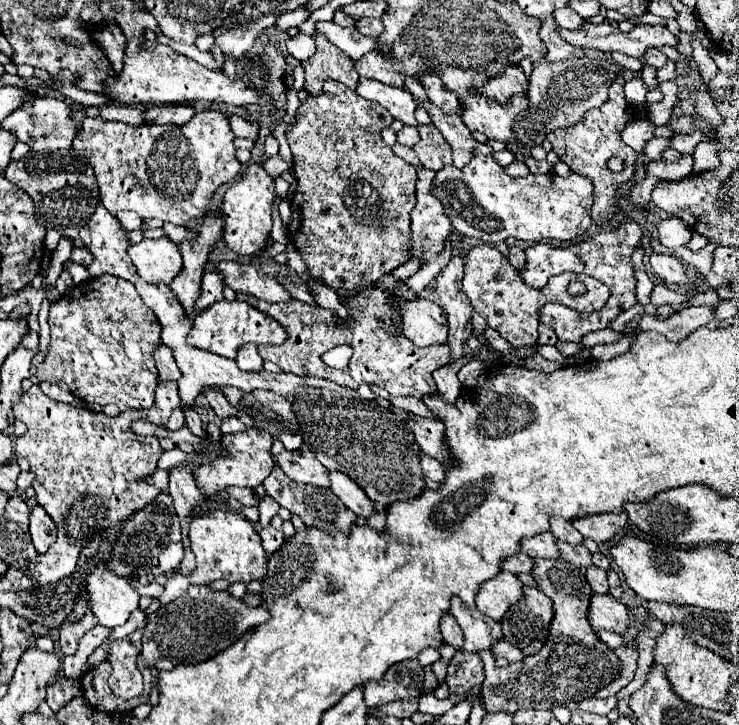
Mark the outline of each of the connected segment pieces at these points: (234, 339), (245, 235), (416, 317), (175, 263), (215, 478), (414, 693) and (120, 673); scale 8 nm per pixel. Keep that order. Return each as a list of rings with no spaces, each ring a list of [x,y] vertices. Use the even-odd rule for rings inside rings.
[[[219,301],[211,307],[197,313],[193,319],[193,329],[187,335],[187,343],[205,351],[211,351],[215,355],[223,355],[227,359],[235,359],[235,353],[245,343],[255,345],[279,345],[287,339],[287,333],[283,327],[271,319],[269,315],[257,311],[255,307],[249,307],[243,301]]]
[[[249,165],[247,173],[235,181],[221,205],[221,219],[223,219],[223,239],[239,255],[253,255],[257,253],[265,243],[271,233],[271,201],[275,197],[275,183],[273,179],[261,169],[261,165]]]
[[[401,297],[391,307],[397,317],[395,325],[417,347],[447,341],[447,315],[437,303],[421,297]]]
[[[167,237],[143,239],[141,243],[131,245],[127,253],[137,267],[139,277],[147,283],[169,285],[183,269],[179,247]]]
[[[250,428],[243,432],[223,435],[221,441],[227,447],[229,455],[219,455],[219,457],[211,457],[211,459],[207,457],[207,459],[203,459],[203,463],[195,471],[197,487],[201,489],[201,493],[205,497],[213,495],[213,493],[221,493],[229,485],[257,487],[271,473],[275,463],[273,463],[269,451],[271,451],[271,445],[275,439],[271,439],[271,435],[267,435],[265,431],[261,432],[255,428]]]
[[[401,661],[391,667],[381,681],[367,681],[365,683],[365,705],[367,709],[375,709],[383,703],[419,697],[423,691],[423,667],[413,661]],[[421,689],[421,691],[419,691]]]
[[[137,629],[125,639],[111,643],[111,651],[107,655],[107,661],[113,667],[113,673],[109,677],[109,687],[119,699],[133,699],[139,697],[143,691],[143,677],[137,671],[141,637],[143,637],[143,629]]]

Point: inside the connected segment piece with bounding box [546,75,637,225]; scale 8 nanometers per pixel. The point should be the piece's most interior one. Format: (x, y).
(586, 147)

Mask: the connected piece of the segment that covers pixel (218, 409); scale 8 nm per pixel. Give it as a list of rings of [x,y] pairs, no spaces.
[[[205,387],[205,389],[203,389],[203,397],[209,401],[209,405],[213,407],[215,415],[217,415],[219,419],[223,419],[223,417],[235,417],[235,415],[237,415],[237,409],[231,407],[231,403],[227,403],[227,399],[225,399],[225,395],[223,395],[221,389]]]

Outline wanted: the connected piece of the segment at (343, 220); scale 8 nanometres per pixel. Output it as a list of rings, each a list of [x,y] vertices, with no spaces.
[[[327,81],[323,85],[323,93],[319,97],[307,97],[307,101],[301,103],[301,107],[297,109],[297,123],[293,125],[291,133],[287,135],[291,153],[295,157],[295,179],[297,179],[297,189],[291,199],[291,221],[287,225],[287,235],[289,235],[291,243],[295,245],[295,249],[301,253],[303,263],[305,263],[307,271],[311,273],[311,277],[329,285],[335,291],[341,291],[341,289],[353,291],[355,287],[365,287],[365,285],[377,281],[381,275],[389,273],[391,269],[403,265],[409,259],[409,255],[407,255],[407,251],[409,251],[409,213],[415,207],[417,173],[415,173],[415,167],[411,167],[409,163],[399,159],[391,151],[391,147],[385,145],[381,131],[391,127],[391,123],[393,123],[393,115],[385,107],[379,107],[379,103],[371,103],[371,101],[355,95],[355,91],[345,87],[343,83]]]

